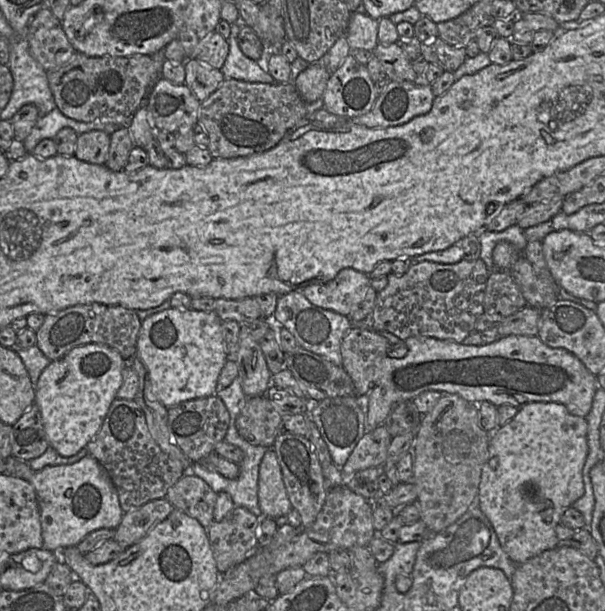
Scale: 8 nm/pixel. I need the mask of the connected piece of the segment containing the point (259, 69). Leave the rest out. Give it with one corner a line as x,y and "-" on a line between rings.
241,16
231,25
231,33
228,38
229,53
220,69
224,78
235,79
253,83
277,83
267,70
269,57
261,57
255,61
243,54
238,44
238,34
240,29
245,26

